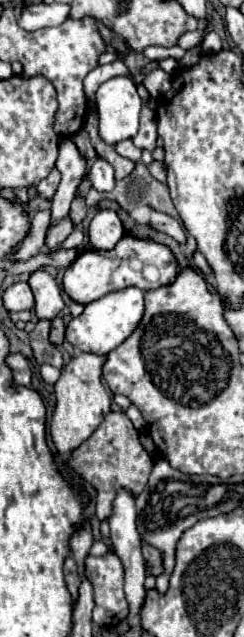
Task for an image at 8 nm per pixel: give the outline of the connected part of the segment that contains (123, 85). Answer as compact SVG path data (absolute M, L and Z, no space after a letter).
M113 77L97 89L99 135L105 143L131 139L139 129L143 101L129 77Z

